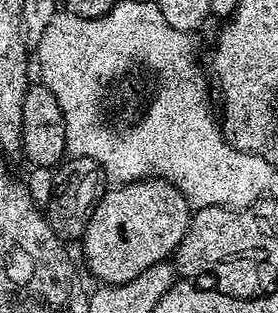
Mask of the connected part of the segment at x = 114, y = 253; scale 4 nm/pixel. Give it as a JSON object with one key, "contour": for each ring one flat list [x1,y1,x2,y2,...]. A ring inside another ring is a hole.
{"contour":[[144,179,116,184,99,198,81,238,87,269,103,285,137,279,141,271,164,264,185,239,193,206,172,181]]}

